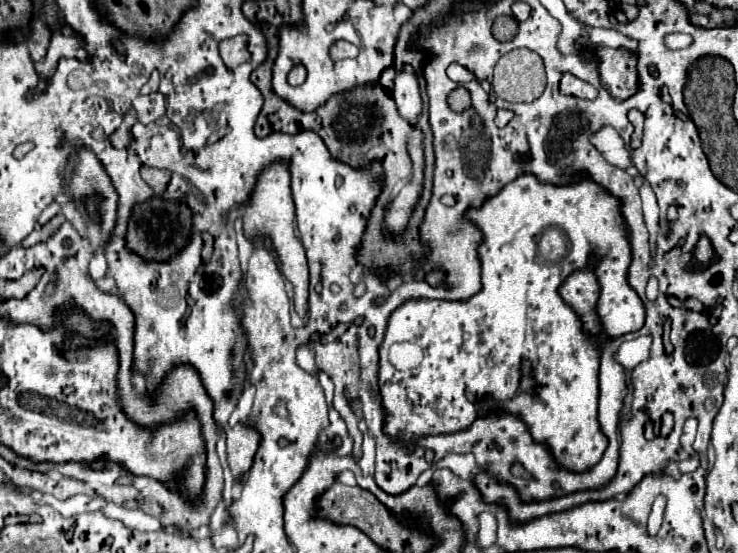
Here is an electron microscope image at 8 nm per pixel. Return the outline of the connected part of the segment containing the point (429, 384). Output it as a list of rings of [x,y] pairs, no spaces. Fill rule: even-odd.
[[[521,175],[513,183],[505,185],[495,197],[487,199],[481,209],[469,209],[465,217],[475,221],[485,235],[479,247],[479,259],[483,265],[483,289],[469,301],[419,299],[407,301],[391,313],[385,341],[381,345],[379,363],[381,397],[383,407],[387,409],[385,433],[413,449],[419,437],[467,429],[477,417],[479,403],[497,399],[503,401],[509,413],[525,421],[533,439],[543,441],[563,467],[571,471],[587,471],[603,457],[607,445],[607,439],[601,435],[597,421],[599,343],[603,337],[587,337],[583,333],[577,313],[559,297],[557,287],[561,285],[561,281],[565,281],[565,277],[569,277],[569,273],[585,267],[589,263],[589,257],[595,253],[595,257],[599,257],[595,273],[601,283],[597,311],[601,317],[603,333],[607,337],[619,337],[643,327],[643,301],[627,283],[631,247],[619,211],[619,199],[615,199],[603,187],[589,179],[579,179],[571,185],[555,187],[539,183],[533,175]],[[547,227],[561,229],[569,239],[567,255],[551,263],[537,259],[537,241]],[[397,341],[417,341],[417,345],[425,353],[425,359],[419,367],[397,371],[389,363],[389,347]]]

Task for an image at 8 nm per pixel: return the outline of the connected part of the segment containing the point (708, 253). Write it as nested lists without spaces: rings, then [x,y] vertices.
[[[701,237],[699,243],[697,243],[697,247],[695,247],[695,263],[699,267],[707,267],[713,259],[715,259],[715,253],[713,253],[713,247],[711,247],[709,239]]]

